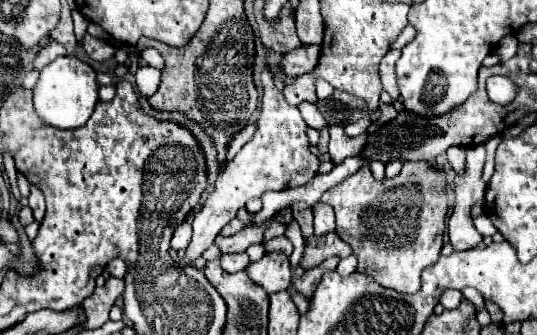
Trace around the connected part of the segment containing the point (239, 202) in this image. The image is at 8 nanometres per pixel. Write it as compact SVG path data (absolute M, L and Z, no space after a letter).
M264 69L262 73L262 83L264 83L264 95L262 95L262 111L258 117L258 129L254 137L236 153L236 157L218 171L218 179L214 183L212 193L208 193L202 207L194 211L194 221L192 221L194 237L184 255L186 265L198 259L202 251L214 243L222 227L238 215L238 211L246 205L248 199L262 197L264 191L282 191L288 187L290 189L300 187L306 181L310 181L318 171L318 157L312 155L308 149L310 145L306 137L308 125L304 123L300 111L296 107L288 107L282 91L274 87L274 77L268 69Z

